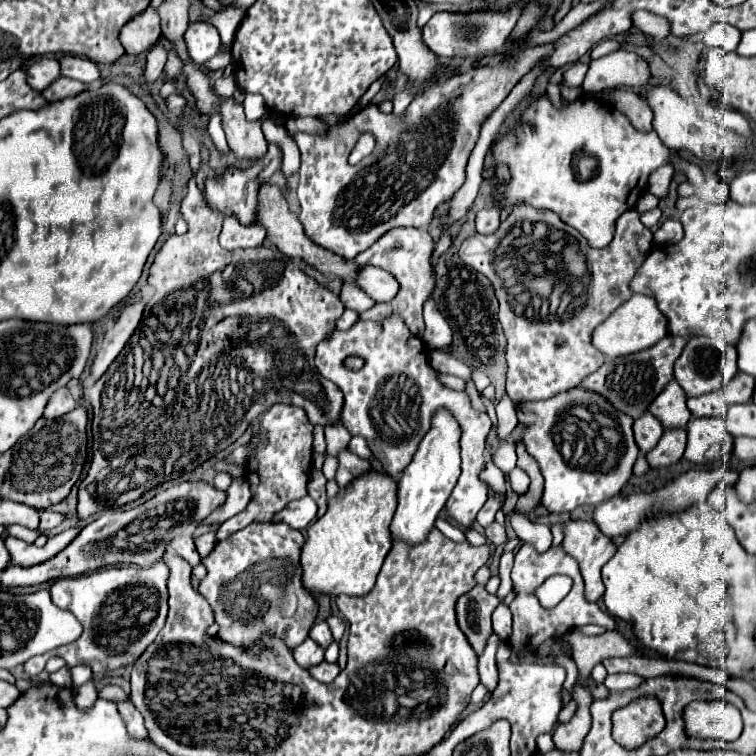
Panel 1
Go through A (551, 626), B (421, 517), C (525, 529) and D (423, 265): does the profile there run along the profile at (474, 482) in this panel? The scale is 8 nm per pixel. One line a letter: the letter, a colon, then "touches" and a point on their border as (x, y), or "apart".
A: apart
B: touches (459, 448)
C: apart
D: touches (393, 316)

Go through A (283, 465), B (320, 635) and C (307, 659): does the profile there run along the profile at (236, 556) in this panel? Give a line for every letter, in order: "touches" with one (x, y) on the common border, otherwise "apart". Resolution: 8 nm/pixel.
A: touches (244, 526)
B: touches (310, 628)
C: touches (300, 643)

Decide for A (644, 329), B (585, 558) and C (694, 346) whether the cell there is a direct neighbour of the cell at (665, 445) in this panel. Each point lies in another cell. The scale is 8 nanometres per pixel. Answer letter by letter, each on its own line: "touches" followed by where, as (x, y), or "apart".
A: apart
B: apart
C: apart

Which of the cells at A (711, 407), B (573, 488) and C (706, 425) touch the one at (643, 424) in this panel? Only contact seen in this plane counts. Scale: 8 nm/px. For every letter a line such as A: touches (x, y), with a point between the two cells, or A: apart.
A: apart
B: touches (635, 439)
C: apart

